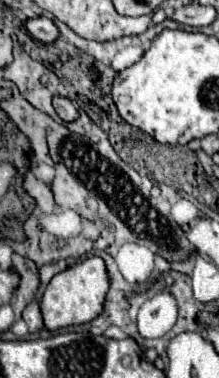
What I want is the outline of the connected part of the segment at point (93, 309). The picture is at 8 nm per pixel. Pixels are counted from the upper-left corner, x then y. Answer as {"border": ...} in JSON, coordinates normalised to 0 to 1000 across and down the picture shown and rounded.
{"border":[[[420,677],[420,683],[356,693],[329,709],[301,709],[292,720],[256,725],[228,741],[228,751],[210,757],[210,772],[192,783],[183,815],[192,815],[201,862],[228,878],[256,878],[265,868],[301,868],[301,862],[384,857],[384,852],[429,847],[466,825],[484,772],[493,772],[493,725],[484,725],[484,704],[475,704],[466,683]]]}

